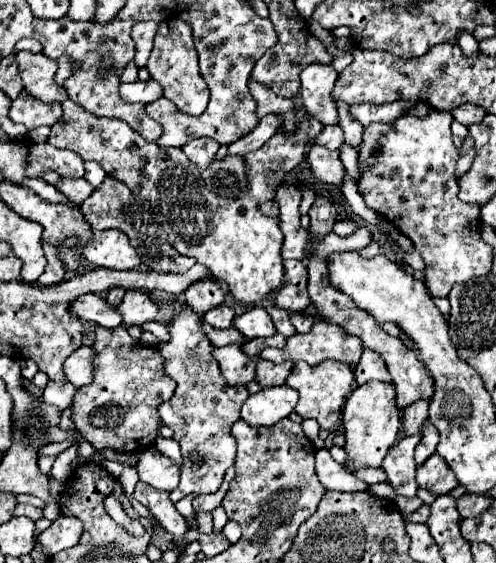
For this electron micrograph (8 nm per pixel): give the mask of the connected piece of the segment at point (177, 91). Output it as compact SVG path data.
M168 18L160 22L158 34L154 38L154 48L148 58L148 72L154 80L158 80L164 88L164 96L176 104L176 108L190 116L200 116L208 106L208 90L206 82L200 76L196 48L192 42L192 28L178 18Z

